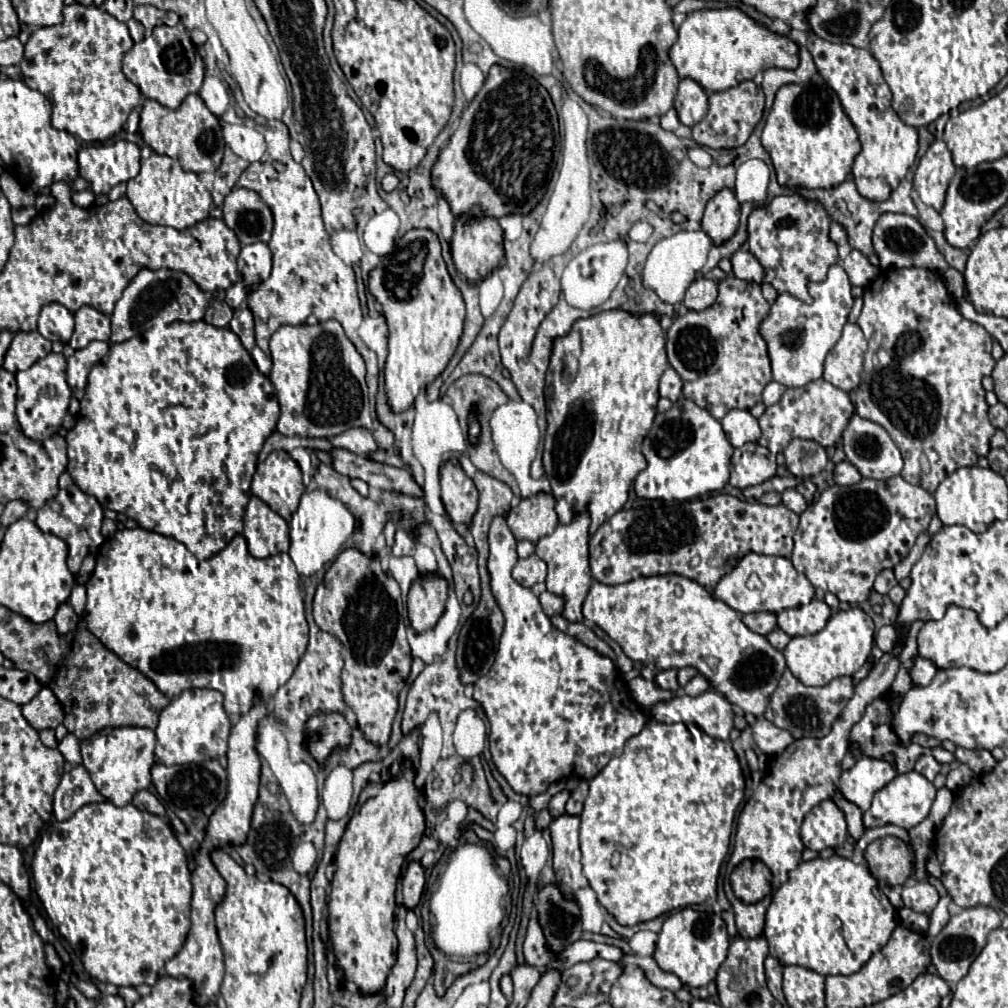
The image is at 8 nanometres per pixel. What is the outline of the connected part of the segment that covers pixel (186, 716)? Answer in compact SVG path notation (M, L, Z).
M191 688L181 692L179 698L171 700L159 714L155 728L157 746L155 756L161 764L191 764L219 758L227 752L227 738L231 732L229 716L223 708L223 694L209 688Z

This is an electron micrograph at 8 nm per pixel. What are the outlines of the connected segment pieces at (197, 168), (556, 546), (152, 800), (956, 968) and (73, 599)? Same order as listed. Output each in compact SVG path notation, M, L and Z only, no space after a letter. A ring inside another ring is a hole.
M189 94L183 104L175 110L161 106L157 100L145 100L139 120L139 134L147 146L151 146L157 154L165 154L177 158L183 164L185 172L217 172L223 160L225 142L219 118L205 106L199 94Z
M589 512L575 514L571 524L559 524L553 534L543 536L537 546L535 554L547 562L547 590L561 596L565 600L563 618L569 622L583 622L583 600L591 588L591 570L589 570L589 554L587 554L587 542L589 542Z
M139 790L139 792L133 796L131 804L133 804L135 808L143 810L143 812L149 812L149 814L155 814L155 816L165 816L163 804L161 804L149 790Z
M989 906L965 908L961 914L951 916L951 920L947 922L947 926L931 942L931 960L933 960L933 966L937 968L939 976L943 980L947 980L949 984L959 982L967 974L967 970L973 964L973 960L983 950L987 934L991 930L999 928L999 926L1001 926L1001 916L999 916L997 910L993 910Z
M75 584L69 596L69 604L73 606L73 610L81 616L85 610L85 584Z

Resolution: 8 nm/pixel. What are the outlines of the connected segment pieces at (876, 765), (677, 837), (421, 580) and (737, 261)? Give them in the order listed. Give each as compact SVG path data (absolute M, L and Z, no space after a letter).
M867 756L859 758L853 768L843 770L841 774L841 794L857 804L863 812L871 806L873 794L881 790L887 782L891 782L897 776L895 768L885 760L871 760Z
M715 690L697 698L673 696L647 712L657 722L647 722L637 736L631 736L623 754L591 780L579 828L581 864L589 886L623 926L717 898L717 876L729 852L737 806L744 798L745 779L730 740L733 708L725 696Z
M433 572L417 576L407 596L411 626L419 634L431 630L445 610L445 600L447 600L447 580L441 574Z
M741 246L733 258L733 274L745 282L763 282L763 266L759 264L759 260L755 260L755 256L751 256L747 246Z

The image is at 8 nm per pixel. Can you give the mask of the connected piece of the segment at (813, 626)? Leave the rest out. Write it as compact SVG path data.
M813 598L807 606L797 606L777 614L777 622L789 636L803 636L823 630L831 614L831 608L823 600Z

